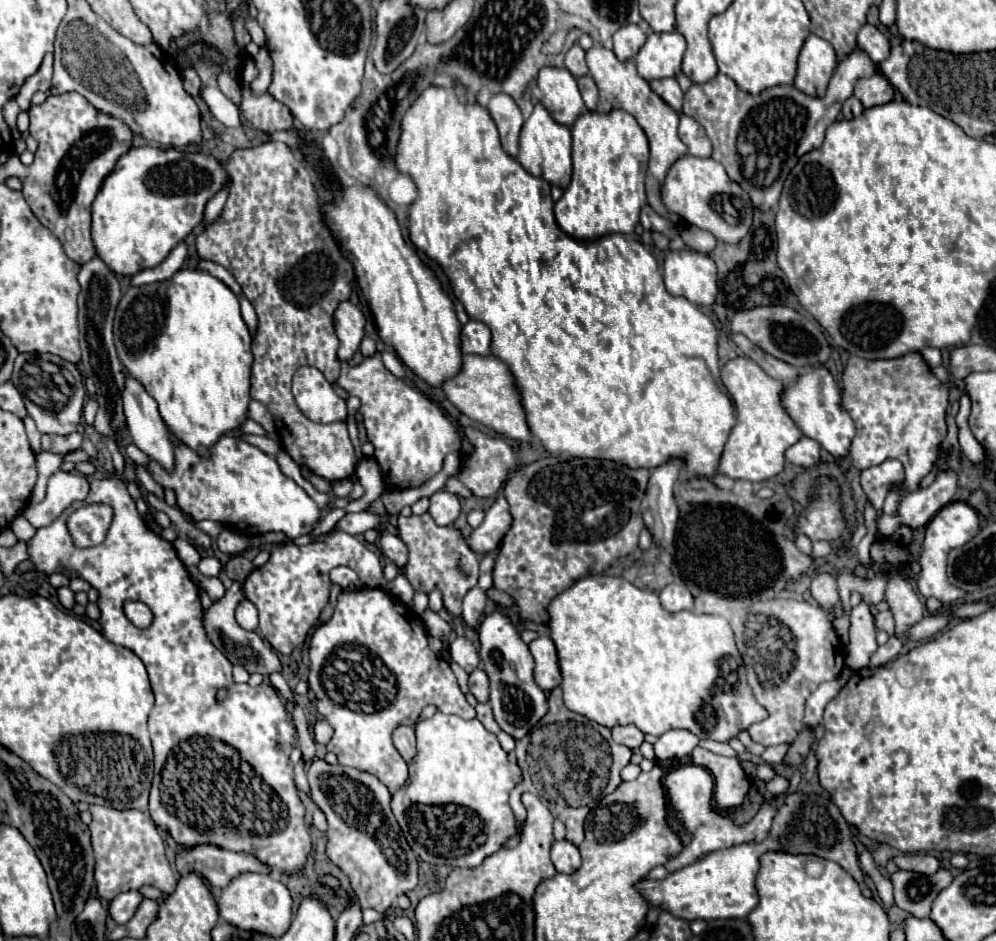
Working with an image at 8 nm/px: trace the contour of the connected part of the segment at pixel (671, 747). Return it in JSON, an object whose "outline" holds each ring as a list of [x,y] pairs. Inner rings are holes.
{"outline":[[[674,729],[658,737],[658,741],[654,743],[654,753],[658,761],[670,761],[670,759],[684,761],[696,745],[698,737],[694,733],[684,729]]]}

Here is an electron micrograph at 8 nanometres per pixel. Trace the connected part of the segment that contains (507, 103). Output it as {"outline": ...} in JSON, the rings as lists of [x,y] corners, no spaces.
{"outline":[[[498,93],[498,95],[490,97],[488,113],[490,113],[490,117],[494,119],[494,123],[500,131],[502,149],[510,157],[516,157],[516,153],[518,153],[518,135],[520,135],[522,121],[524,121],[518,105],[514,103],[514,99],[510,95]]]}

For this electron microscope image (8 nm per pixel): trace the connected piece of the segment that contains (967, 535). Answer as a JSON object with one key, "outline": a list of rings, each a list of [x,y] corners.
{"outline":[[[948,503],[942,511],[938,511],[938,515],[926,525],[926,535],[924,535],[924,543],[920,547],[920,579],[918,579],[918,591],[924,597],[936,597],[940,599],[944,605],[950,605],[958,599],[964,597],[964,591],[960,587],[954,587],[948,579],[946,579],[946,557],[954,547],[962,547],[962,543],[968,543],[970,539],[974,539],[974,535],[978,535],[980,531],[980,519],[978,513],[966,505],[966,503]]]}

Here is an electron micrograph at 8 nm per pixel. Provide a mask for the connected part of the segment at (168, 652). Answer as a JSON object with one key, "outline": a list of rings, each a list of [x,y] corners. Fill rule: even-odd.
{"outline":[[[94,479],[84,501],[72,503],[54,523],[36,531],[32,541],[28,541],[28,553],[38,571],[46,575],[62,573],[70,579],[80,577],[98,589],[98,607],[102,611],[98,623],[102,635],[142,659],[156,697],[154,709],[148,717],[148,731],[154,747],[154,767],[158,767],[158,771],[162,771],[162,763],[166,763],[166,755],[170,755],[174,743],[182,743],[182,739],[190,739],[190,735],[214,735],[214,739],[238,747],[242,759],[246,759],[246,763],[250,763],[250,767],[274,787],[274,795],[286,803],[286,827],[282,827],[282,831],[270,831],[270,835],[246,835],[246,831],[234,831],[234,827],[222,827],[222,823],[198,831],[198,827],[182,823],[174,811],[166,811],[162,799],[158,799],[158,787],[154,787],[154,791],[150,791],[150,817],[158,829],[166,831],[178,847],[210,843],[226,851],[254,855],[260,863],[274,871],[282,871],[284,875],[300,873],[312,851],[312,839],[304,823],[306,809],[298,797],[294,763],[290,761],[290,751],[296,747],[296,729],[288,721],[284,703],[280,703],[272,685],[262,683],[250,687],[246,683],[234,683],[232,663],[210,643],[210,639],[206,639],[206,631],[202,631],[202,587],[192,581],[188,569],[178,559],[174,545],[156,535],[142,521],[126,483],[122,479]],[[92,503],[110,505],[116,517],[100,545],[80,549],[72,543],[72,537],[68,537],[66,523],[72,511]],[[130,599],[142,601],[150,607],[154,613],[150,627],[138,629],[124,617],[122,605]],[[218,689],[226,689],[222,701],[216,699]]]}

